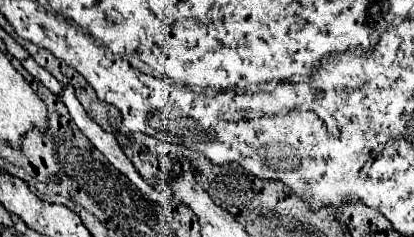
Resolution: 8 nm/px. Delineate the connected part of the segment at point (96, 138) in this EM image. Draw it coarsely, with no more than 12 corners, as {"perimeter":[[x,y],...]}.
{"perimeter":[[72,85],[58,99],[78,129],[120,173],[148,199],[168,203],[168,187],[160,193],[138,175],[114,135],[88,117]]}

